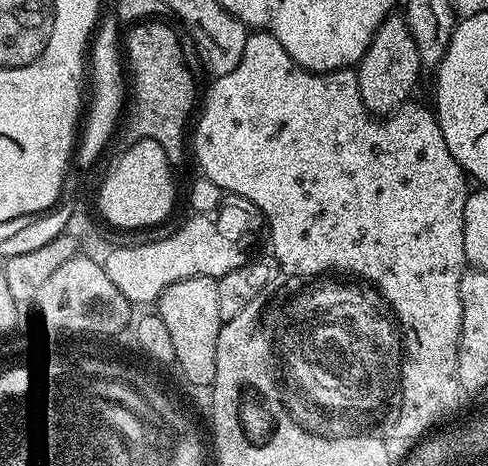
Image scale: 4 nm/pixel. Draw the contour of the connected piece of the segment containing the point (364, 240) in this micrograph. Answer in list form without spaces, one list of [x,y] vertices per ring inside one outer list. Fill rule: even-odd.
[[[265,32],[247,33],[240,64],[236,64],[232,72],[214,78],[211,83],[210,91],[206,94],[206,107],[203,108],[202,115],[201,110],[197,115],[198,127],[195,130],[193,127],[192,130],[192,154],[194,150],[200,174],[218,185],[227,195],[239,194],[240,197],[247,198],[266,217],[266,226],[270,229],[270,246],[274,249],[271,250],[272,257],[277,260],[282,274],[288,270],[310,273],[311,270],[320,270],[322,267],[345,266],[361,270],[382,286],[405,323],[411,358],[403,369],[405,385],[402,388],[402,404],[398,408],[398,417],[392,423],[393,429],[405,438],[418,440],[441,427],[450,418],[449,414],[457,408],[458,401],[464,397],[463,388],[458,382],[458,341],[462,327],[460,280],[468,266],[464,252],[464,204],[468,193],[468,175],[454,159],[452,152],[448,152],[435,111],[431,107],[429,110],[428,107],[421,106],[415,100],[407,100],[390,114],[375,116],[360,96],[358,76],[353,69],[325,72],[305,70],[296,64],[296,60],[292,60],[292,56],[288,56],[288,52],[284,52],[284,44],[280,44],[276,36]],[[424,206],[428,212],[426,226],[420,222],[424,218],[416,216],[424,212]]]

